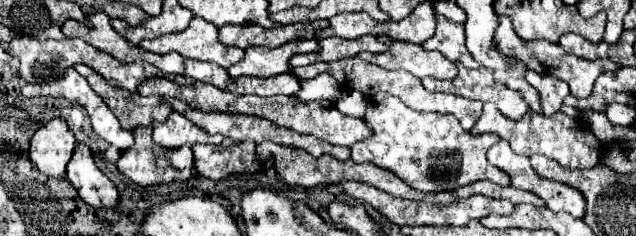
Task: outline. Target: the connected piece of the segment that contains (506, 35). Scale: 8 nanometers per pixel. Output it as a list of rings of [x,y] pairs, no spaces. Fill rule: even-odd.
[[[500,17],[500,25],[498,25],[498,31],[496,31],[496,47],[510,55],[510,59],[518,59],[522,63],[528,65],[528,69],[540,73],[540,75],[552,75],[558,77],[558,79],[564,79],[566,83],[570,83],[570,93],[574,97],[588,97],[594,89],[594,81],[596,77],[602,73],[602,71],[618,71],[620,65],[606,59],[606,61],[588,61],[588,59],[582,59],[582,57],[576,57],[576,55],[568,55],[566,51],[562,51],[562,47],[558,43],[548,43],[548,41],[524,41],[522,37],[516,35],[510,19],[506,17]]]

